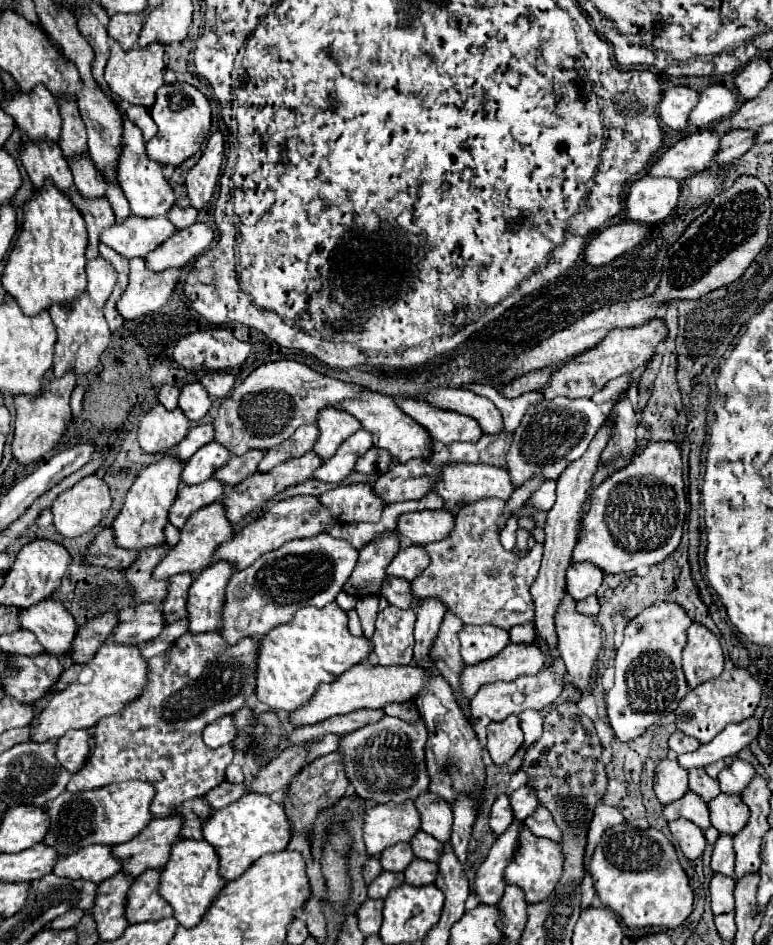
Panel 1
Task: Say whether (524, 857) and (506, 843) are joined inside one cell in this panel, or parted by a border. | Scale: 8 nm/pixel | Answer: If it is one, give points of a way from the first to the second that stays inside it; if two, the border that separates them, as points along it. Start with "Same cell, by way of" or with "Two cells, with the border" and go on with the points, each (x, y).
Two cells, with the border (506, 885), (504, 881), (505, 868), (507, 868), (508, 863), (511, 863), (512, 855), (514, 855), (519, 847), (520, 831), (526, 827)

